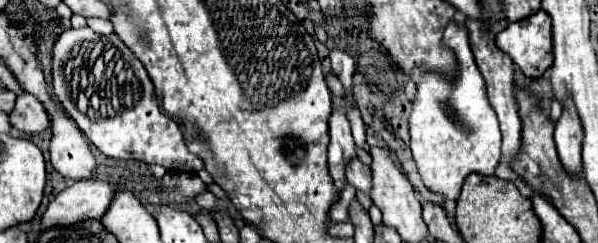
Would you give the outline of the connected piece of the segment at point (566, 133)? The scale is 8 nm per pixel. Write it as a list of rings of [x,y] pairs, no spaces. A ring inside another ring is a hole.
[[[564,107],[562,117],[556,121],[554,141],[558,147],[558,155],[562,165],[570,175],[582,173],[582,123],[578,119],[578,111],[574,107]]]

